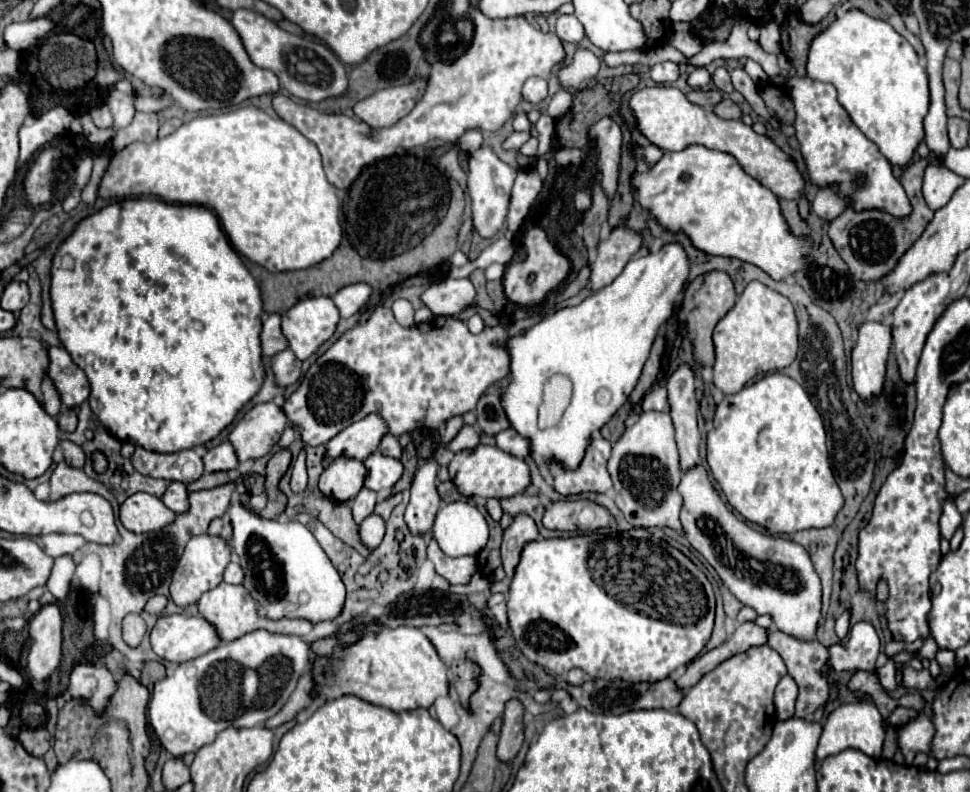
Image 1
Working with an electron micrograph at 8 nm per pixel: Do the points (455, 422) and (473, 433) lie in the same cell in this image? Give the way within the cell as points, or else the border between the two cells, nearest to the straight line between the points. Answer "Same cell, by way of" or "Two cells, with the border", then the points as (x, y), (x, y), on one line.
Two cells, with the border (446, 447), (449, 443), (449, 440), (454, 439), (454, 437), (458, 434), (458, 431), (460, 431), (460, 429), (465, 425)

